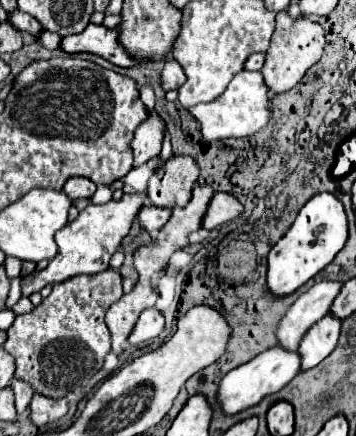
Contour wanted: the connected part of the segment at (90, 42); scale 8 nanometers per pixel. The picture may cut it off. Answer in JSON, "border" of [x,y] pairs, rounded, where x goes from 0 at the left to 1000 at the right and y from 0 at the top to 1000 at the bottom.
{"border":[[[247,55],[236,73],[202,78],[174,87],[174,115],[180,119],[253,119],[298,133],[303,142],[326,151],[382,151],[388,138],[371,138],[348,110],[337,110],[337,96],[326,92],[326,69],[303,69],[292,60]]]}

